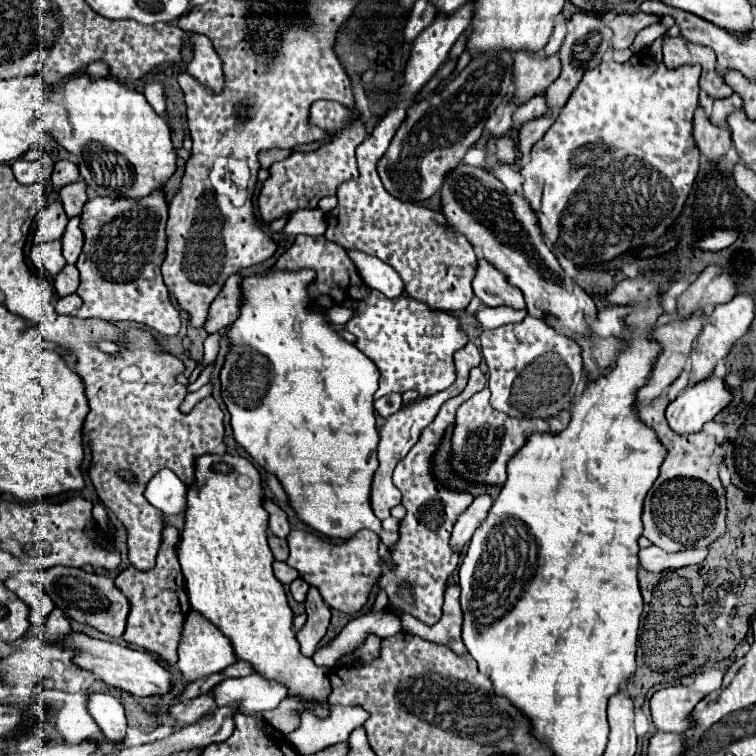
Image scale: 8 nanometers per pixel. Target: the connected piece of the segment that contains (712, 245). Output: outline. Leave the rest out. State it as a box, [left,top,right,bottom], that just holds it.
[697,231,737,251]

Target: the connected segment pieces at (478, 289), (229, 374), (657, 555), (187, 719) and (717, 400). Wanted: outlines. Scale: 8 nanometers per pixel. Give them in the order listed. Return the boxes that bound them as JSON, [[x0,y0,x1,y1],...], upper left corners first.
[[473,259,525,309],[221,271,399,549],[639,545,707,573],[167,695,215,725],[667,375,731,435]]

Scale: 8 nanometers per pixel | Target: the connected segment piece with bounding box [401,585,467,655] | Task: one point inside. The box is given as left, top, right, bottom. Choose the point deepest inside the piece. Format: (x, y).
(447, 631)

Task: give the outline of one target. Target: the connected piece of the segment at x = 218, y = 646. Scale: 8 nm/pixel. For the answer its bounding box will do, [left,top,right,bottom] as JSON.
[177,611,235,681]

